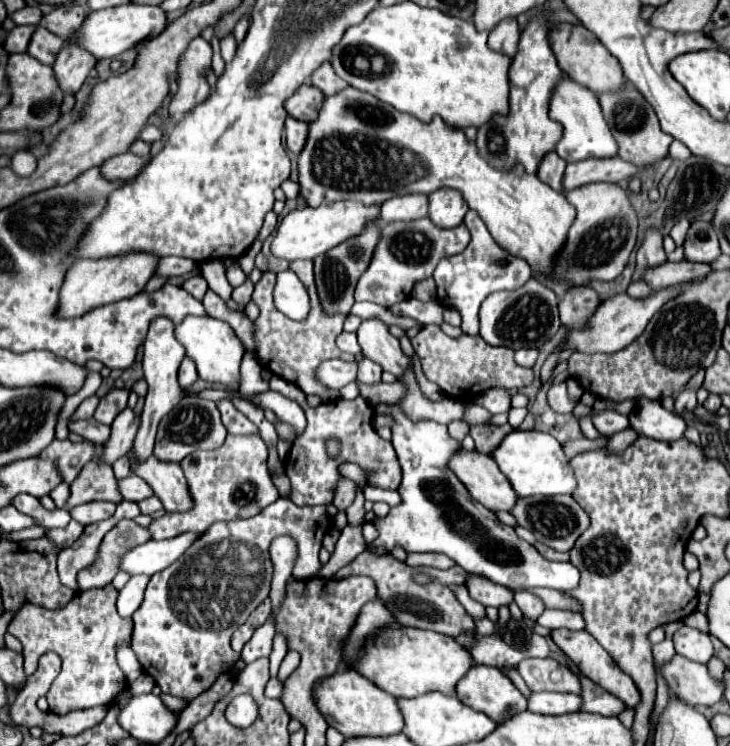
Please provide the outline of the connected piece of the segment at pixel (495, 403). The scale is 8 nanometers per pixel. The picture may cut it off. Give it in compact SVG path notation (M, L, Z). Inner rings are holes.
M495 387L491 391L485 391L481 393L477 399L475 399L477 405L485 407L487 411L491 411L493 415L495 413L505 413L511 409L511 393L503 387Z

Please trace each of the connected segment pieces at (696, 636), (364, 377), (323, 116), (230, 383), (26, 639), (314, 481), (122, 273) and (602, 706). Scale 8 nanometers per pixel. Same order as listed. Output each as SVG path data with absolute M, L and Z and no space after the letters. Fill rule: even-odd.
M683 625L679 631L673 635L675 651L679 655L685 655L691 661L697 663L707 663L713 657L713 643L707 633Z
M363 357L361 363L359 363L359 375L357 375L357 381L367 383L367 385L379 383L379 381L381 381L381 367L379 367L377 363L371 363L371 359Z
M347 87L345 91L327 97L319 117L315 123L309 123L309 139L305 149L299 155L299 187L303 199L309 207L319 207L327 201L359 201L363 205L383 203L397 195L423 193L429 195L439 187L451 187L461 191L469 209L477 211L477 215L487 225L493 239L511 255L525 259L533 271L539 275L553 275L555 259L567 241L569 227L575 221L575 207L561 195L553 191L537 175L523 173L521 167L515 167L509 173L495 171L489 167L485 159L479 159L475 151L475 143L469 143L465 133L459 129L447 127L439 117L431 123L423 123L413 115L401 113L395 107L379 101L369 93L361 93L359 89Z
M187 317L183 319L181 325L175 327L175 335L179 343L187 349L187 357L195 361L197 373L203 381L223 385L229 389L237 389L241 385L239 365L241 365L245 347L229 323L213 317Z
M109 583L105 587L95 587L91 591L81 591L75 595L67 607L57 611L47 611L43 607L25 605L9 623L9 633L15 635L23 645L25 673L31 675L37 667L37 659L47 653L59 653L63 667L53 681L47 701L55 715L67 715L75 709L87 709L97 705L111 705L113 699L129 687L123 681L123 671L117 665L115 653L121 643L129 641L133 635L133 619L123 619L117 613L115 601L119 591Z
M273 375L269 381L271 389L283 393L287 399L293 399L301 405L307 417L307 427L303 435L299 435L293 441L291 447L291 463L287 463L287 477L291 479L291 495L289 499L295 505L329 505L335 497L337 483L341 479L339 465L341 463L357 463L363 471L367 471L367 483L381 487L381 489L397 489L401 483L401 467L395 455L395 449L391 441L381 439L377 433L373 433L373 409L363 399L357 397L353 401L347 399L335 399L329 403L321 403L319 407L309 407L305 401L303 391L295 387L293 383L287 383L285 379ZM335 435L341 441L341 453L337 459L331 459L325 451L325 441Z
M127 253L115 255L107 259L79 259L65 275L65 283L61 287L61 317L79 317L93 307L115 303L127 297L141 293L147 281L155 275L155 265L159 265L159 255L155 253Z
M581 675L581 683L583 683L583 695L581 695L583 697L583 707L581 707L581 711L617 717L621 711L627 709L627 705L621 699L613 697L609 691L605 691L603 687L599 687L597 683L589 681L583 675Z

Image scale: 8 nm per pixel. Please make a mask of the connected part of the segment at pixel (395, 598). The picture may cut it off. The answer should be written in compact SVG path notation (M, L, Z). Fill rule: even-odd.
M369 551L361 553L357 561L349 563L347 567L339 569L335 573L335 579L345 579L351 575L363 575L371 577L377 585L377 597L379 601L389 609L389 613L395 617L397 623L417 629L431 629L449 637L459 637L475 631L475 621L467 615L463 605L457 601L455 593L449 589L449 585L465 585L469 573L461 567L451 567L447 571L439 571L439 585L417 585L413 583L411 575L419 573L419 569L409 567L403 561L397 561L391 553L385 555L373 555Z

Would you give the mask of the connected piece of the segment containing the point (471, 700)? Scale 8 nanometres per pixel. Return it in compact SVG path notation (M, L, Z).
M475 665L455 687L457 699L467 707L489 715L495 721L503 721L507 709L515 713L527 709L525 697L519 689L503 675L501 669L489 665Z

